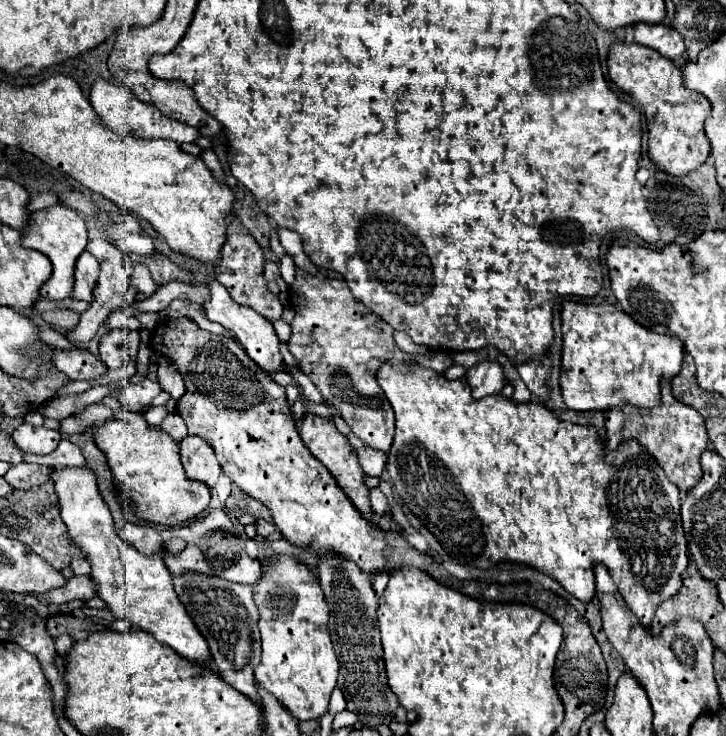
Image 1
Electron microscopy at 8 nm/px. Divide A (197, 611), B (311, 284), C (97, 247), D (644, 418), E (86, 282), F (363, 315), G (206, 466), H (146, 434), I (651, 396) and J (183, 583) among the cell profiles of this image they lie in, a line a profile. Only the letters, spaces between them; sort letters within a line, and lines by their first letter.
A J
B F
C
D
E
G
H
I

